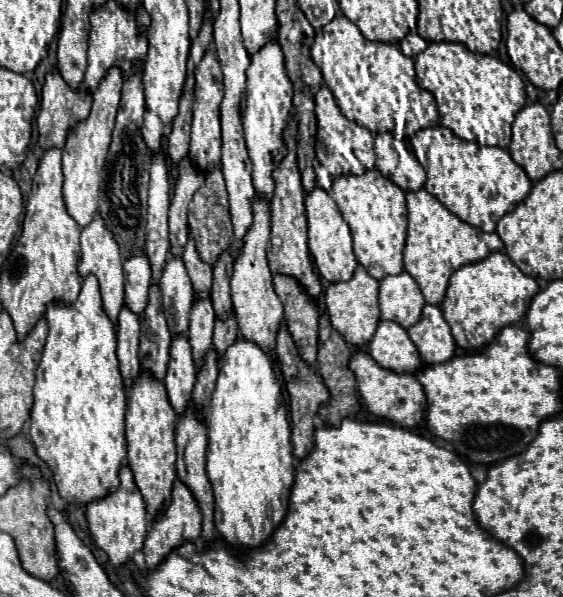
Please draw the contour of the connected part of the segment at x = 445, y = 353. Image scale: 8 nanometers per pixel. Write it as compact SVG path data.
M424 304L420 320L408 328L408 336L416 344L424 364L440 364L440 360L454 356L456 344L440 306Z

